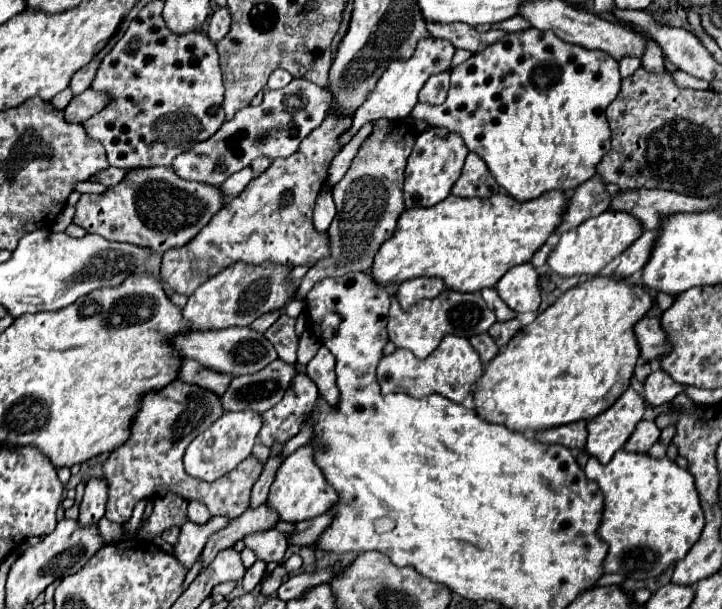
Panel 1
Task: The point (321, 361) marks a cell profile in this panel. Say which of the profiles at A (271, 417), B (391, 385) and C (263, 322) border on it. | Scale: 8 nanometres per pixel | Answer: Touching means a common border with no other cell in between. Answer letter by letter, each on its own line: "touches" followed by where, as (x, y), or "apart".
A: touches (311, 380)
B: apart
C: apart

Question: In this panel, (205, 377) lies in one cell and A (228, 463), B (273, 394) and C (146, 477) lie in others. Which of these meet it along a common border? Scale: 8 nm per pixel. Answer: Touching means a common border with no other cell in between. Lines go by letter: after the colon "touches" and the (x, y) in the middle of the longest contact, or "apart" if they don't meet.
A: apart
B: touches (227, 386)
C: touches (199, 385)

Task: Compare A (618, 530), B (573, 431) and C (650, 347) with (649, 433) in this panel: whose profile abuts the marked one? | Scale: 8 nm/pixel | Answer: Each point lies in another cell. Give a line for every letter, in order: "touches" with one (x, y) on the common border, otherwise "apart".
A: touches (634, 451)
B: apart
C: apart

